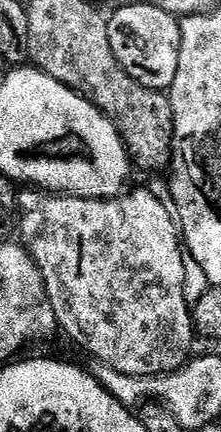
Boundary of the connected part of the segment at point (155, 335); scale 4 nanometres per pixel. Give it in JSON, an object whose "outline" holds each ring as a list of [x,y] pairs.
{"outline":[[[134,188],[114,197],[112,200],[97,200],[83,196],[55,194],[45,190],[22,190],[18,194],[17,211],[22,212],[22,236],[24,247],[34,260],[42,275],[42,284],[50,299],[52,310],[58,319],[58,328],[66,331],[66,336],[74,344],[79,344],[90,356],[95,356],[98,364],[107,364],[112,370],[129,376],[166,376],[178,368],[183,368],[191,359],[190,347],[196,341],[192,305],[184,298],[184,243],[180,235],[175,213],[162,212],[162,200],[146,188]]]}

